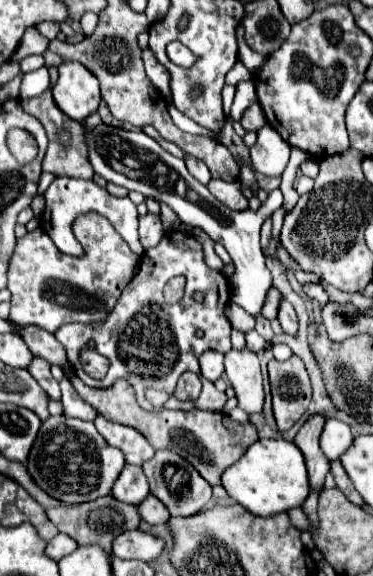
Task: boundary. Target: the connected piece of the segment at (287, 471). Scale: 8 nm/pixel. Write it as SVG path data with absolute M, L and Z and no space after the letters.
M281 438L257 440L231 468L225 470L223 488L253 516L275 516L279 512L297 508L309 496L309 480L303 454L293 442L285 442Z

